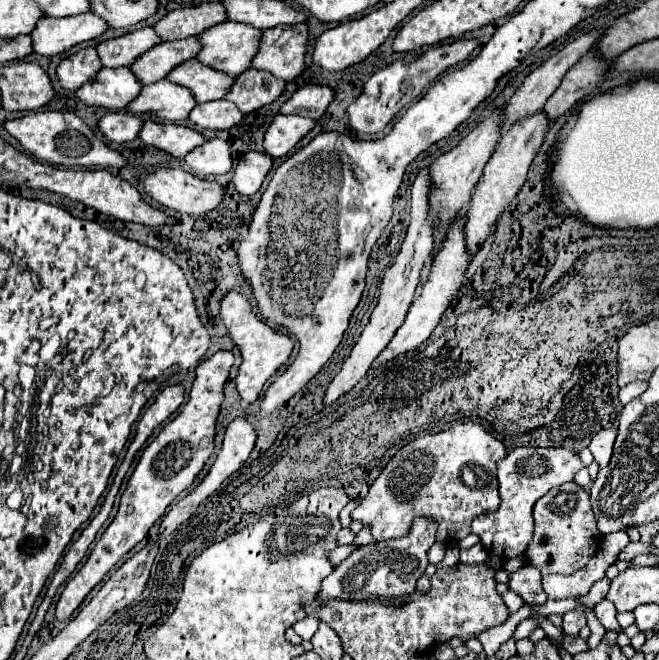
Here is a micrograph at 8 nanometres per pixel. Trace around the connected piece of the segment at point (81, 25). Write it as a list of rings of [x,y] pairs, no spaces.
[[[82,13],[62,19],[44,17],[44,21],[40,21],[38,29],[34,29],[32,33],[34,51],[38,55],[52,57],[68,51],[74,45],[100,37],[108,29],[108,23],[96,13]]]

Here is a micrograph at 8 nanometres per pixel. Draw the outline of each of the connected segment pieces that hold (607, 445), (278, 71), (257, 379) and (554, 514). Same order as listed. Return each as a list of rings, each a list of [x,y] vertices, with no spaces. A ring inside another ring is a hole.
[[[602,429],[592,437],[588,449],[592,451],[592,455],[600,463],[600,467],[608,465],[610,455],[612,455],[612,447],[614,447],[614,439],[616,439],[616,429]]]
[[[302,23],[300,33],[292,37],[284,47],[276,45],[276,39],[282,35],[286,27],[268,29],[262,33],[262,45],[258,55],[254,57],[254,67],[270,71],[274,77],[284,81],[294,81],[304,73],[304,55],[308,45],[308,27]]]
[[[230,291],[222,299],[220,317],[222,317],[226,329],[230,331],[232,341],[236,343],[236,347],[240,349],[240,355],[242,355],[242,365],[240,365],[240,371],[236,377],[236,389],[246,403],[254,403],[258,399],[264,383],[290,359],[294,341],[286,333],[272,329],[264,319],[260,319],[256,307],[252,307],[248,303],[248,299],[238,291]]]
[[[572,481],[550,489],[534,505],[534,537],[526,549],[524,559],[528,565],[534,565],[542,575],[548,573],[570,575],[588,565],[588,561],[598,551],[600,539],[602,537],[596,527],[596,517],[590,507],[590,497],[580,485]]]

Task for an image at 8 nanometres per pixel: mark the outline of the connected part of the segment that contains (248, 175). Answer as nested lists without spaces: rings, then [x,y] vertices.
[[[250,151],[234,167],[232,183],[234,183],[234,187],[238,189],[240,195],[250,197],[250,195],[260,191],[262,181],[266,179],[270,169],[272,169],[272,159],[266,153]]]

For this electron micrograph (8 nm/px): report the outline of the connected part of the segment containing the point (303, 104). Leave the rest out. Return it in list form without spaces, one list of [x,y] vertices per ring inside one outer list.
[[[306,85],[300,87],[280,109],[284,115],[300,115],[318,121],[324,117],[328,105],[334,99],[334,89],[328,85]]]

